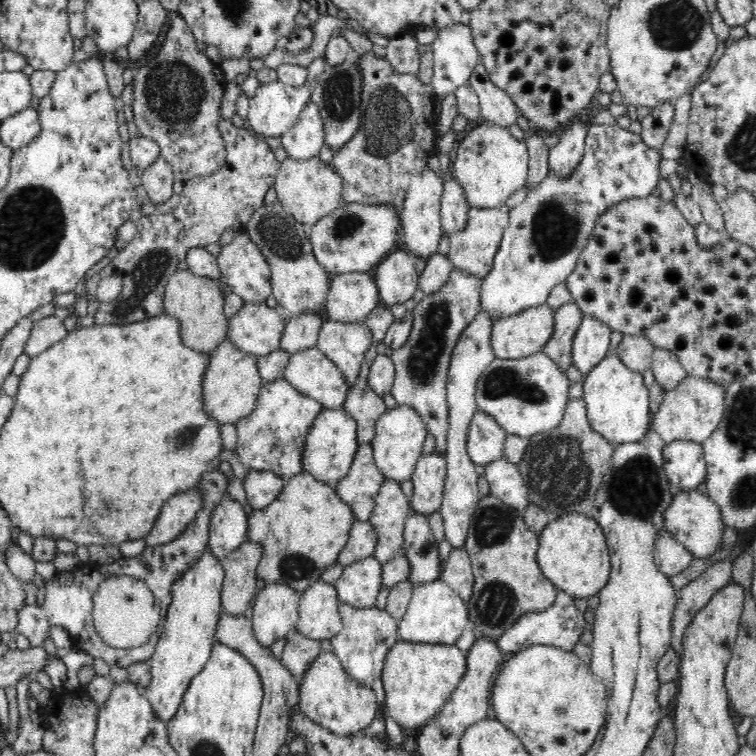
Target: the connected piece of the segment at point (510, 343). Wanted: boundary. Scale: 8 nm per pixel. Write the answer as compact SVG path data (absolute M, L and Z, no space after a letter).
M543 304L496 321L490 339L496 358L518 360L542 351L554 331L554 313Z

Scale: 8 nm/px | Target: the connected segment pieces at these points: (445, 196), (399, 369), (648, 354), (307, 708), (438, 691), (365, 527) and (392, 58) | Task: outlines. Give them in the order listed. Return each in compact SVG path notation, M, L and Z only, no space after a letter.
M454 178L444 181L439 212L443 234L449 236L462 230L470 208L460 183Z
M452 269L448 282L435 294L424 295L413 309L414 321L408 340L398 350L393 350L391 359L395 366L395 380L391 394L397 405L406 405L413 408L420 418L425 422L428 434L435 438L435 450L439 454L445 454L447 434L449 429L448 407L447 407L447 372L450 357L459 336L466 330L474 318L482 311L480 309L480 286L482 280L465 270Z
M623 335L617 347L620 360L634 372L643 373L650 368L655 346L642 335Z
M320 652L301 678L298 679L298 709L336 735L352 736L368 729L376 720L376 694L353 679L342 666L340 659L331 652Z
M398 640L388 650L381 674L388 716L393 718L400 727L422 728L440 714L464 674L466 674L466 655L462 654L455 644Z
M356 520L344 548L339 552L337 562L345 567L360 559L372 557L376 543L377 534L372 524Z
M409 33L389 39L385 60L400 74L416 75L420 64L418 42Z

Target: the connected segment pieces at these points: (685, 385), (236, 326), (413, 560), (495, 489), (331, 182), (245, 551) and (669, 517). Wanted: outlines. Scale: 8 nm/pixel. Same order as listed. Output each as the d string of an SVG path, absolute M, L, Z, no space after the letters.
M686 375L677 388L668 390L652 413L651 428L656 430L665 444L673 440L691 440L702 444L712 434L723 417L725 386L710 378Z
M265 302L244 303L230 320L227 339L246 354L263 357L279 349L280 337L288 321L277 307L269 308Z
M412 509L405 523L403 537L401 552L408 559L408 579L413 588L440 579L439 542L430 530L427 517Z
M502 457L485 466L485 478L489 484L489 494L500 498L504 504L522 512L530 505L528 487L516 464Z
M318 155L308 160L286 157L281 162L273 186L279 203L289 211L296 222L308 227L334 212L342 203L341 175L331 163L324 163Z
M249 539L221 558L225 578L221 588L221 609L226 614L240 616L248 610L254 588L256 588L256 569L262 556L259 544Z
M697 490L678 491L673 494L667 509L664 510L663 519L664 528L692 553L692 558L707 558L720 550L719 544L722 542L722 533L726 530L726 525L721 519L718 505L706 494Z

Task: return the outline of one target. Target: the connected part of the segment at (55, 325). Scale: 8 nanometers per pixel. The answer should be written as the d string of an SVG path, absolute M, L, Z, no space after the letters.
M48 316L33 321L34 326L25 344L25 353L34 358L37 354L49 349L55 342L64 340L69 334L62 320L56 316Z

